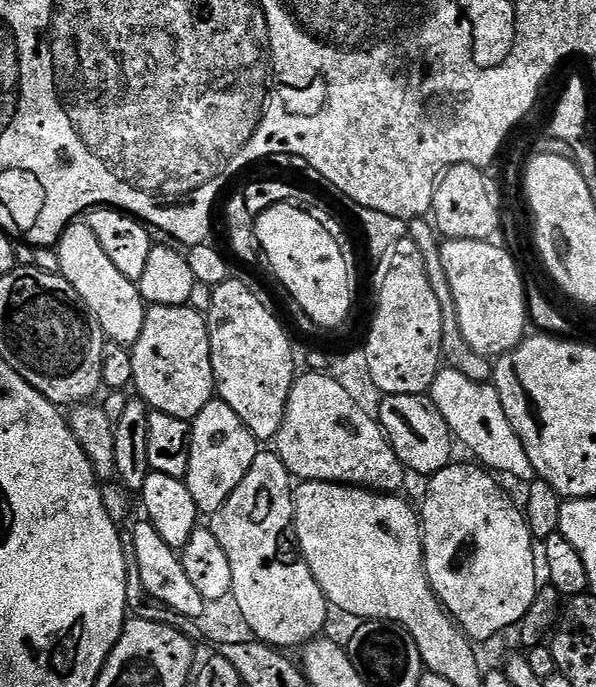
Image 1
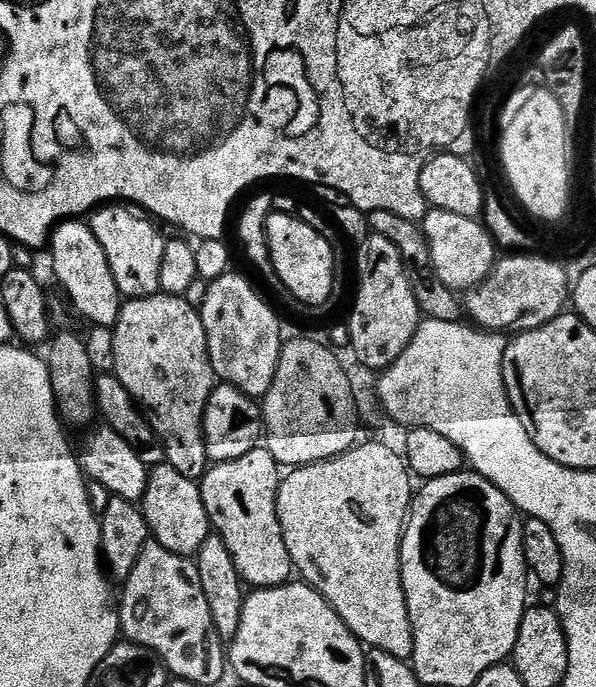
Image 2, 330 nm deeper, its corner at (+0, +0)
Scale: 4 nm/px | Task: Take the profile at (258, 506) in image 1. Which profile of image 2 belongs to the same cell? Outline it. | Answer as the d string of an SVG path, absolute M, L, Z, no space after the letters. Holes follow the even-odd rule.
M257 446L250 454L242 454L242 458L212 464L199 481L202 502L206 502L206 514L215 535L226 542L241 580L253 589L277 588L294 576L276 505L281 479L281 464L268 453L267 447Z

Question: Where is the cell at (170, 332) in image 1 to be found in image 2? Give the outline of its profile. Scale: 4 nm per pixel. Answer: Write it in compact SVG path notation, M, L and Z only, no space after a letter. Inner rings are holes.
M157 294L141 300L125 299L112 334L112 360L116 363L114 375L122 382L122 386L126 386L132 399L147 409L150 416L152 411L154 431L164 445L166 463L174 466L178 474L186 474L186 478L197 482L203 480L204 473L210 467L204 441L204 411L218 377L210 362L206 330L198 309L188 305L183 296Z

